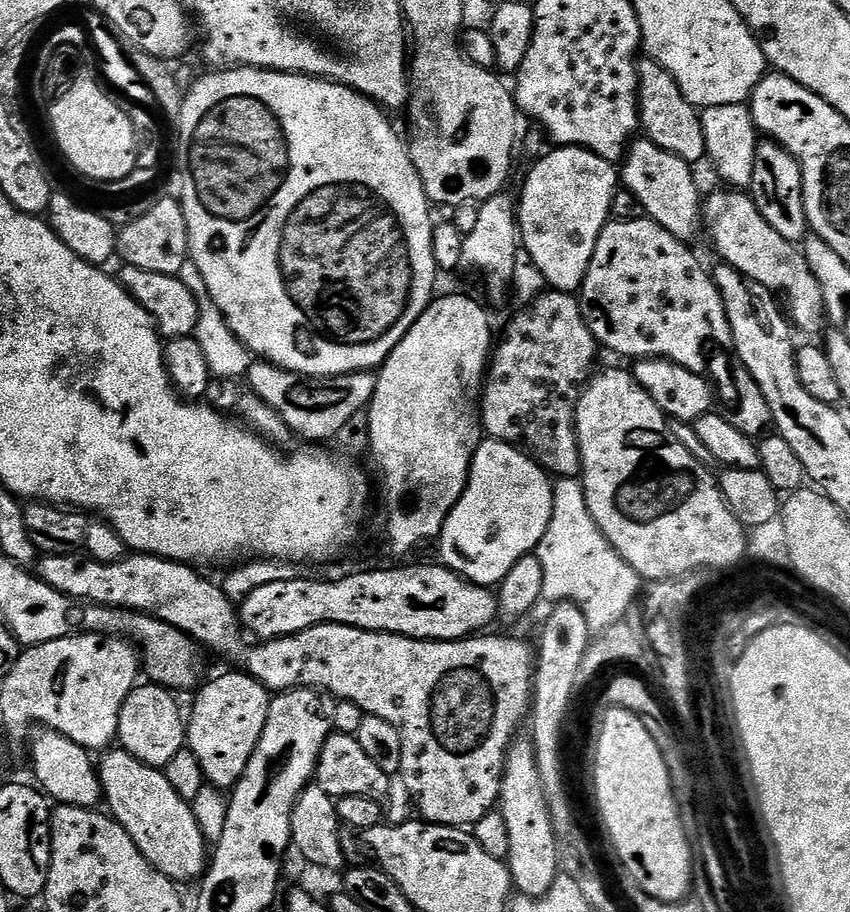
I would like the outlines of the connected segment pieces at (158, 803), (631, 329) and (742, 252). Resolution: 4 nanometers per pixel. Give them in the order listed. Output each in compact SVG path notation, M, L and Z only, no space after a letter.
M108 750L102 759L98 764L100 784L112 819L119 822L126 834L130 834L134 846L168 880L199 881L210 863L210 844L194 818L191 803L166 782L161 769L138 762L138 758L126 751Z
M639 219L604 225L578 296L580 308L601 349L609 348L620 356L631 358L669 360L691 372L703 373L704 347L708 340L717 340L724 346L732 343L730 322L726 318L720 291L709 269L700 265L699 258L688 249L691 247L685 241L674 238L674 234L653 220Z
M740 190L724 191L728 192L712 192L709 196L707 193L702 204L702 228L706 236L708 232L709 238L712 239L712 244L720 255L719 259L737 268L746 278L766 286L773 294L785 292L788 295L786 312L791 323L799 331L801 328L808 338L816 338L812 337L816 335L819 337L826 328L824 299L818 286L818 278L810 274L810 266L803 251L795 243L782 238L782 235L766 222L751 195Z

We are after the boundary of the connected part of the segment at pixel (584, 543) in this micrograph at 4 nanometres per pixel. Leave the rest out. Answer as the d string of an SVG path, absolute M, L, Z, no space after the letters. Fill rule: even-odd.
M557 479L552 493L554 510L550 526L535 550L542 564L543 599L576 604L586 618L589 633L599 634L621 623L634 608L642 591L642 578L613 550L594 522L579 479Z

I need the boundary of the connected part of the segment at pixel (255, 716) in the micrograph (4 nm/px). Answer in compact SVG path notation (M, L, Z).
M243 670L228 672L225 676L216 676L210 680L195 693L197 696L192 704L192 713L190 711L187 713L186 747L194 754L194 758L198 758L198 766L202 766L202 774L207 783L221 790L231 790L242 778L246 762L250 762L262 738L262 730L266 726L266 714L270 710L270 693Z

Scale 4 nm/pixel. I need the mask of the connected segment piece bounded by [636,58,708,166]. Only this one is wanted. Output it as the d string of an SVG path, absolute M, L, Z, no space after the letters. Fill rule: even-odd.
M641 59L636 73L640 83L640 128L643 135L662 150L682 158L687 164L699 165L699 160L703 161L708 151L698 109L686 98L686 94L682 94L678 82L674 82L674 74L670 74L670 70L663 68L658 61Z

